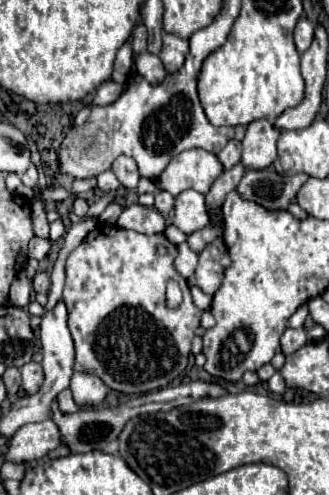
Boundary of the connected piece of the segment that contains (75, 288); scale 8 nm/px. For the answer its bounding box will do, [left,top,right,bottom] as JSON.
[62,225,202,393]

